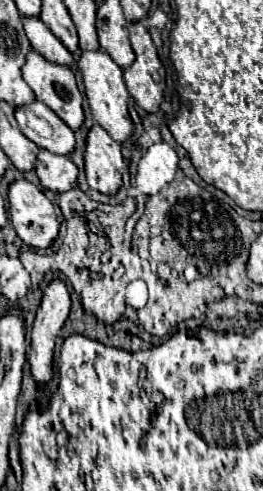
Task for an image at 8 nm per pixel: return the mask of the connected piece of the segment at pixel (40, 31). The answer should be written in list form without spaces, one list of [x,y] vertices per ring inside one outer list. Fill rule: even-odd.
[[[23,18],[27,38],[31,42],[31,48],[41,54],[45,60],[61,66],[71,66],[73,56],[71,52],[53,36],[53,32],[39,20],[39,18]]]

